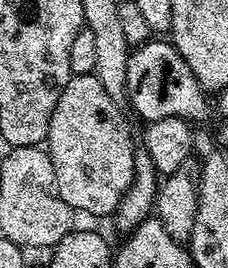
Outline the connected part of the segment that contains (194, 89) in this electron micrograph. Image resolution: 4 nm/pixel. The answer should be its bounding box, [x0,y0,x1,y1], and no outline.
[126,38,210,122]

